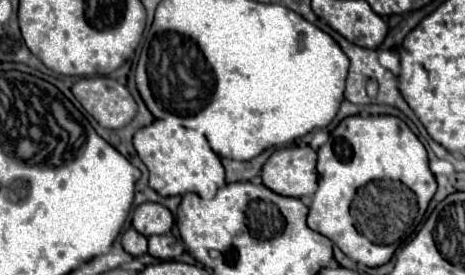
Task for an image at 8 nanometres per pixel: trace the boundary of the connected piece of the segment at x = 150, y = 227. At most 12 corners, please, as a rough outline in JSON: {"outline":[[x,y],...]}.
{"outline":[[141,203],[133,227],[145,237],[169,233],[173,215],[159,203]]}

